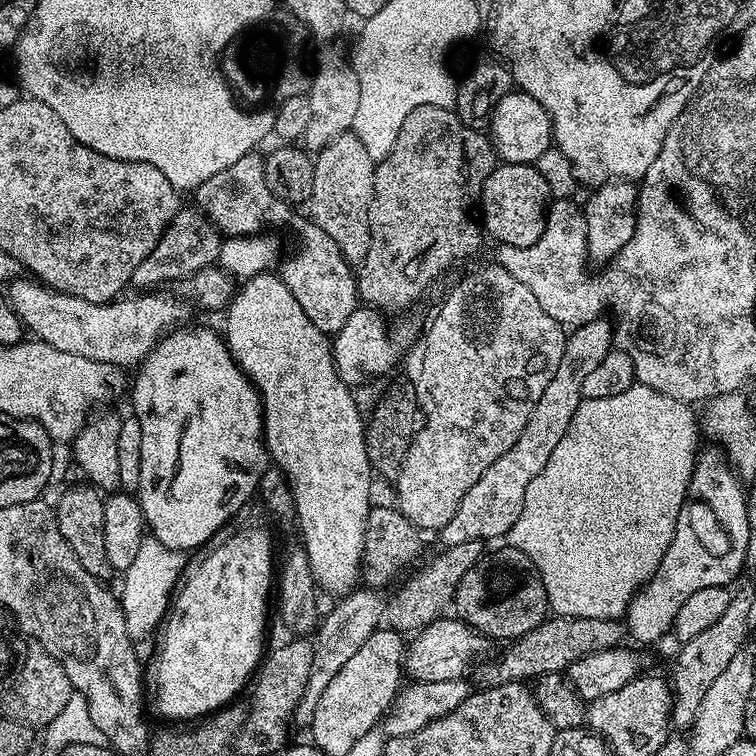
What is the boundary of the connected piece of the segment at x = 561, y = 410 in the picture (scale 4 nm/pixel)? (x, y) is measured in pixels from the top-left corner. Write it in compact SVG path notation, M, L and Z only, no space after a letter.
M600 317L571 329L567 333L562 350L562 362L558 362L558 370L552 372L550 383L542 390L542 398L530 410L530 418L522 434L518 434L518 442L470 486L466 498L458 502L458 510L454 510L454 518L439 529L441 545L458 546L458 542L491 542L507 537L508 531L518 522L518 514L522 514L522 502L526 498L526 486L542 474L542 466L554 454L554 446L562 442L562 434L566 434L566 426L570 426L570 418L574 418L574 410L578 410L582 399L582 382L588 377L598 362L606 358L606 354L614 348L614 328L609 319Z

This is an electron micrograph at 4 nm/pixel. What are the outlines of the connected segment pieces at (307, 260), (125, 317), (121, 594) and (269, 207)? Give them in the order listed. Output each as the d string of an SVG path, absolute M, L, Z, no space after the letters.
M304 222L301 226L300 244L301 248L289 260L279 265L278 275L286 282L290 294L294 294L298 306L306 310L306 318L310 318L318 330L334 334L346 326L346 318L350 318L358 306L354 268L342 256L338 244L314 223Z
M32 278L13 280L6 297L25 329L35 339L94 362L106 362L125 370L143 364L156 343L181 323L185 305L175 295L132 294L129 300L117 298L106 304L86 302L65 292L55 292Z
M145 538L142 546L138 546L138 555L134 557L134 563L122 573L124 585L118 588L118 599L124 611L126 630L133 642L146 639L155 628L157 631L167 617L174 589L181 583L186 572L184 556L185 553L181 549L162 546L162 542L151 538Z
M259 151L246 154L234 162L234 166L226 166L222 174L214 174L214 178L206 178L202 186L194 189L195 207L207 216L208 221L212 223L221 237L231 236L254 236L265 231L267 224L280 224L283 220L288 220L292 216L293 209L284 201L277 198L266 186L264 177L264 156Z

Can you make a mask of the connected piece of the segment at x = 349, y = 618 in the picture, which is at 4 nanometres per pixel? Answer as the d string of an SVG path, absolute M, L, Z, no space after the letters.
M353 590L343 597L328 612L328 617L319 621L314 632L314 643L312 653L314 662L310 666L310 678L306 678L306 690L302 694L299 706L296 707L295 719L301 720L304 726L311 725L314 706L318 706L318 698L326 691L326 686L334 679L334 674L346 666L346 662L381 627L382 617L386 612L386 604L381 593L376 590Z

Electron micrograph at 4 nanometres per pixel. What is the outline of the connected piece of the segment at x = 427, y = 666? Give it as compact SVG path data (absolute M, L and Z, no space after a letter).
M441 618L430 622L424 628L419 629L407 641L404 649L403 671L412 675L416 682L446 682L447 680L463 680L466 673L485 655L485 637L464 623L459 618Z

